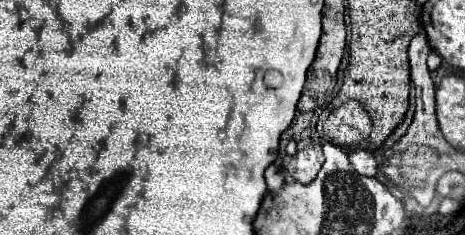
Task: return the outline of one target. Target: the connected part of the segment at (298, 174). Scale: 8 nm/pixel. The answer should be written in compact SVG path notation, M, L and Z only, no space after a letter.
M303 139L297 143L297 155L295 157L287 157L285 161L285 169L287 173L299 181L299 183L311 183L321 165L323 165L323 151L321 151L321 143L313 141L313 139Z

